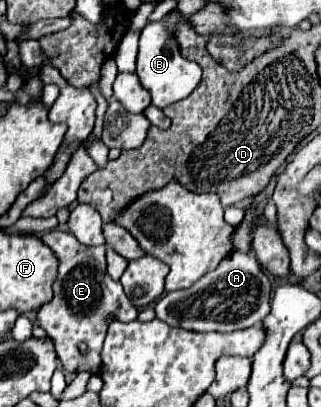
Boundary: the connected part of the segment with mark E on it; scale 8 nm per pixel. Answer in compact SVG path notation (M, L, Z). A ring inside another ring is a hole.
M49 230L41 240L57 256L59 272L53 282L53 300L37 310L37 322L53 340L65 372L97 374L101 368L101 346L109 322L133 322L139 312L125 296L121 282L115 282L107 274L105 246L83 246L71 232L63 230ZM81 344L87 344L87 352L79 352Z

